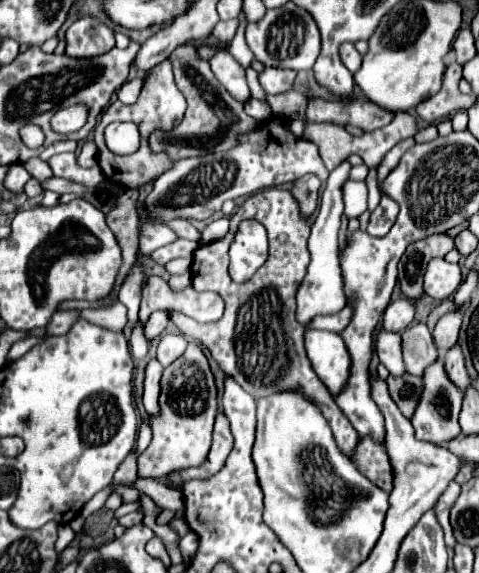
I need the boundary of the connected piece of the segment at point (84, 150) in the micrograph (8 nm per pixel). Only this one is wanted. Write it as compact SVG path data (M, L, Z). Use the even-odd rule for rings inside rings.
M88 138L86 142L82 142L80 154L78 154L78 164L82 168L88 168L88 166L96 166L98 164L98 146L94 146L94 140L92 138Z

